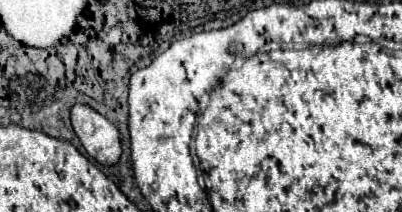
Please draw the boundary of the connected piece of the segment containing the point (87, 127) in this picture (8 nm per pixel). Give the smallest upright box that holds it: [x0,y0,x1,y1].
[71,104,121,166]

